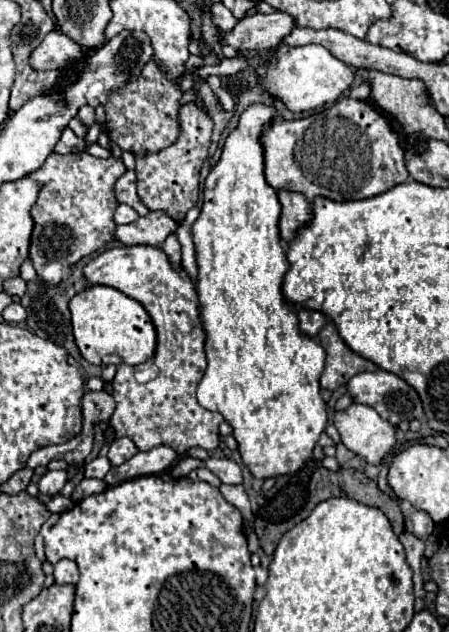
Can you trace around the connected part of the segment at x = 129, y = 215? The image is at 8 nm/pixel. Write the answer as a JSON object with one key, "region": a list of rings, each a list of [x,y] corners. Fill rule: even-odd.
{"region":[[[118,205],[118,209],[114,211],[114,221],[116,221],[116,225],[126,225],[126,223],[132,223],[132,221],[136,221],[140,215],[132,209],[132,207],[128,207],[128,205]]]}

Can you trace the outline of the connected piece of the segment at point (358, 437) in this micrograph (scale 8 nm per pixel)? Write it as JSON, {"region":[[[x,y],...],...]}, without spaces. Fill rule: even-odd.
{"region":[[[352,403],[348,409],[334,413],[334,425],[342,443],[366,459],[368,465],[380,465],[384,455],[396,445],[396,427],[368,405]]]}

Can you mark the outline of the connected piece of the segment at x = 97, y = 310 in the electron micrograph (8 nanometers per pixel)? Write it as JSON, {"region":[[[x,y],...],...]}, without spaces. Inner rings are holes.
{"region":[[[102,285],[86,287],[72,297],[70,311],[72,311],[72,329],[76,345],[88,363],[102,367],[108,363],[140,365],[154,355],[156,329],[146,309],[138,301],[120,293],[118,289]]]}

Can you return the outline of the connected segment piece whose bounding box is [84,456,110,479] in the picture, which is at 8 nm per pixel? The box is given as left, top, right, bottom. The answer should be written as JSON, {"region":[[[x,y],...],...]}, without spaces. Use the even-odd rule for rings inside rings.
{"region":[[[99,456],[99,463],[93,463],[91,465],[92,469],[96,472],[84,472],[85,478],[102,479],[102,477],[108,473],[108,469],[110,469],[110,461],[108,461],[108,458],[106,456]]]}

